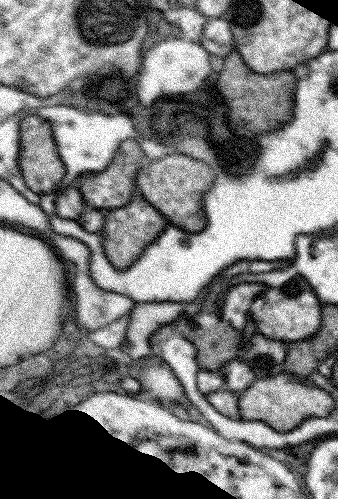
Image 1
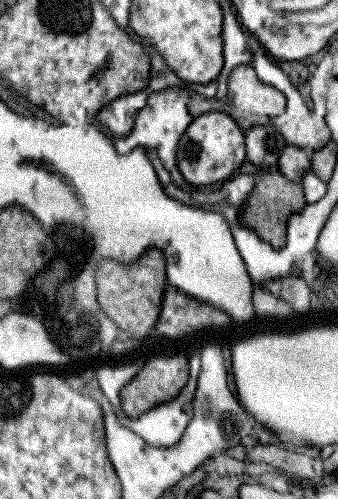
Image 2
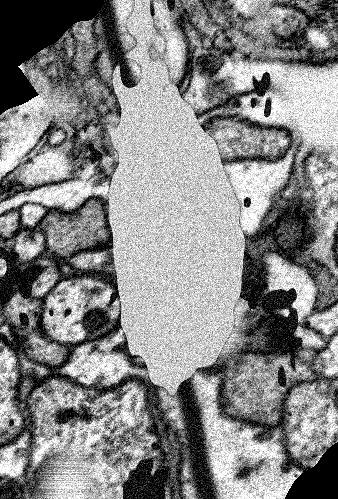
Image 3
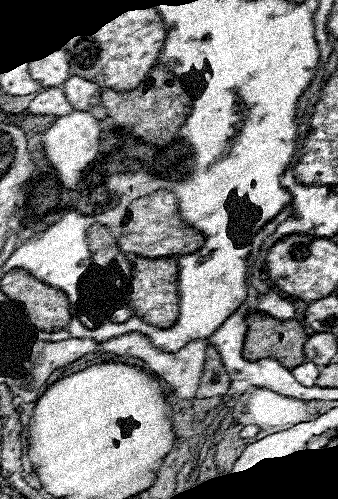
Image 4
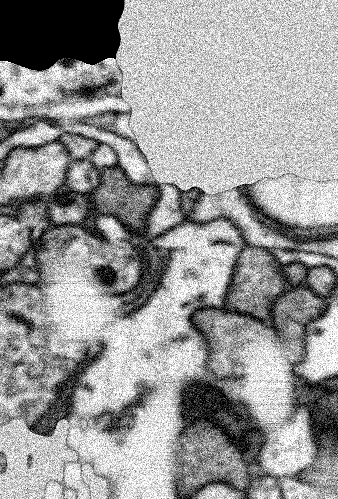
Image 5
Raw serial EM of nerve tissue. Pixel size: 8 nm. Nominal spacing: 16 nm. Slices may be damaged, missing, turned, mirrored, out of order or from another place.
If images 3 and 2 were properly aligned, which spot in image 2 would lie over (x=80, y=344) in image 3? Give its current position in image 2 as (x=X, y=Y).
(x=187, y=125)

